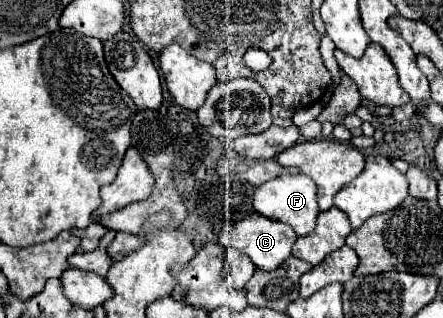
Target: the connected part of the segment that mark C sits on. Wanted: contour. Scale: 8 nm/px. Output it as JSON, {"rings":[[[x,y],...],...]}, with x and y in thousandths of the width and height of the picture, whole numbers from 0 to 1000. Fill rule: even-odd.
{"rings":[[[567,673],[558,686],[521,704],[517,717],[508,717],[499,730],[494,755],[499,755],[499,767],[508,780],[535,780],[549,799],[558,799],[580,843],[589,843],[589,849],[621,849],[625,836],[634,836],[657,805],[657,774],[666,767],[670,736],[661,730],[657,711],[648,711],[639,698],[625,698],[625,692],[585,679],[585,673]]]}

